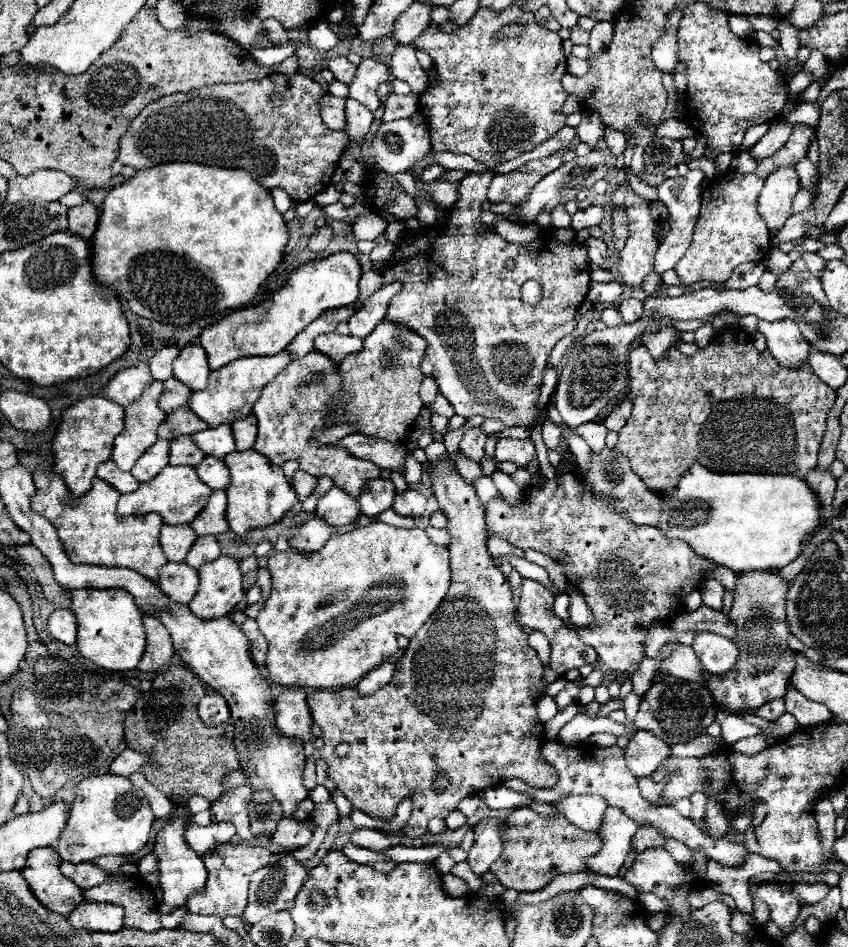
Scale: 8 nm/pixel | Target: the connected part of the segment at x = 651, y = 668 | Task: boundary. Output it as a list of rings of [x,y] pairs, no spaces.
[[[670,639],[670,641],[662,647],[662,651],[660,651],[660,655],[658,655],[656,659],[646,659],[646,657],[644,657],[644,661],[640,661],[640,669],[638,669],[638,671],[634,673],[634,677],[632,677],[632,681],[634,681],[634,691],[636,691],[638,695],[644,695],[644,693],[648,691],[648,687],[650,687],[650,683],[652,683],[652,679],[654,679],[654,671],[660,667],[660,661],[668,657],[670,647],[672,647],[674,643],[676,643],[676,639]]]

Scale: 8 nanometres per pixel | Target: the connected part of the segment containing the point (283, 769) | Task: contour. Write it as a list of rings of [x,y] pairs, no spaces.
[[[166,597],[164,607],[146,607],[146,615],[158,617],[170,631],[174,641],[174,649],[180,653],[182,661],[214,691],[218,691],[228,707],[230,707],[230,721],[234,725],[234,747],[240,753],[240,767],[248,779],[250,787],[268,789],[276,801],[280,801],[284,815],[272,841],[286,849],[298,849],[310,843],[312,839],[312,825],[298,819],[288,819],[294,815],[296,807],[308,797],[308,789],[302,783],[304,771],[304,749],[302,741],[294,737],[284,737],[280,729],[276,729],[270,685],[260,675],[258,665],[252,661],[248,653],[248,639],[244,637],[242,629],[226,615],[218,619],[200,619],[194,613],[188,613],[188,605],[172,603]]]

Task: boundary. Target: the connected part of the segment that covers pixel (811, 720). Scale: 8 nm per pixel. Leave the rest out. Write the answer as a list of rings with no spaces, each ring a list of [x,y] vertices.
[[[792,685],[788,687],[784,699],[786,699],[786,711],[792,713],[802,727],[826,723],[826,721],[832,719],[832,713],[830,713],[828,707],[824,707],[824,705],[820,705],[820,703],[814,703],[814,701],[808,701],[808,699],[806,699],[802,693],[798,693]]]

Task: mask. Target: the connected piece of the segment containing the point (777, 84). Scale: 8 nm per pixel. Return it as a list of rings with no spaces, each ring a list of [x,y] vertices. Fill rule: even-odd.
[[[694,1],[692,5],[688,5],[688,7],[684,9],[682,21],[680,21],[680,25],[678,25],[678,47],[680,47],[678,59],[680,59],[682,63],[686,63],[686,73],[688,73],[686,107],[684,107],[684,115],[686,115],[686,117],[684,117],[684,119],[686,119],[686,123],[688,123],[694,131],[700,131],[700,133],[708,135],[708,147],[706,147],[706,153],[704,153],[706,157],[716,159],[720,153],[726,153],[726,151],[734,153],[734,151],[738,149],[738,145],[742,143],[742,137],[744,137],[744,133],[746,133],[748,127],[758,125],[758,123],[770,123],[774,117],[778,117],[778,115],[782,113],[786,101],[794,101],[794,97],[790,99],[790,95],[788,95],[788,91],[786,91],[786,83],[784,83],[784,79],[780,77],[780,73],[778,73],[778,71],[772,71],[772,69],[768,67],[768,63],[764,63],[764,61],[758,57],[758,43],[756,43],[754,39],[740,39],[740,37],[736,37],[736,35],[730,31],[730,27],[728,27],[728,15],[726,15],[724,11],[708,9],[708,5],[702,5],[700,1]]]

